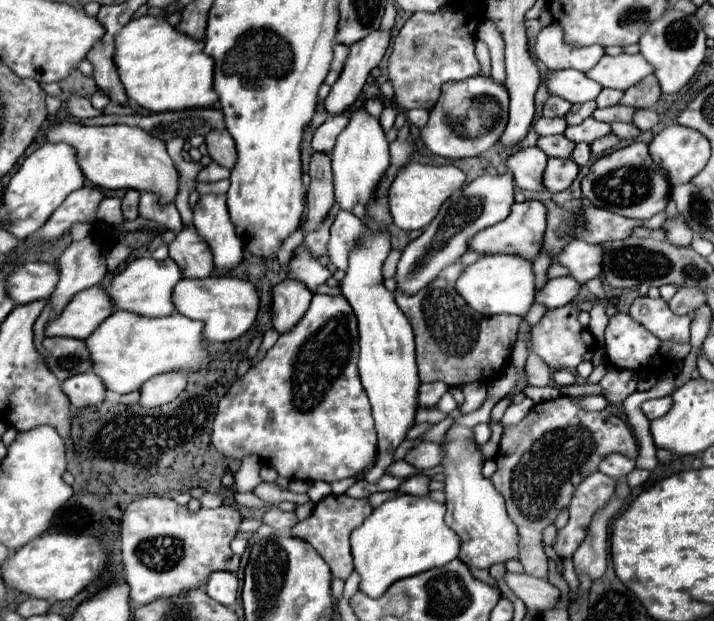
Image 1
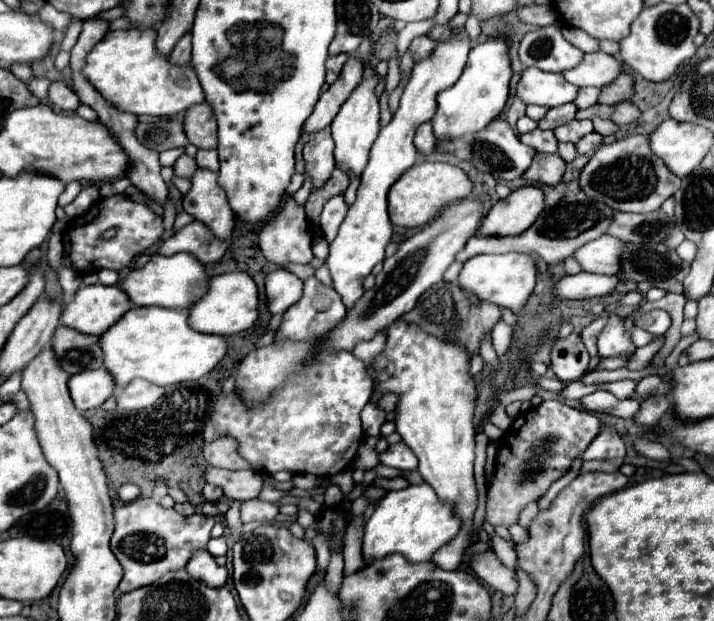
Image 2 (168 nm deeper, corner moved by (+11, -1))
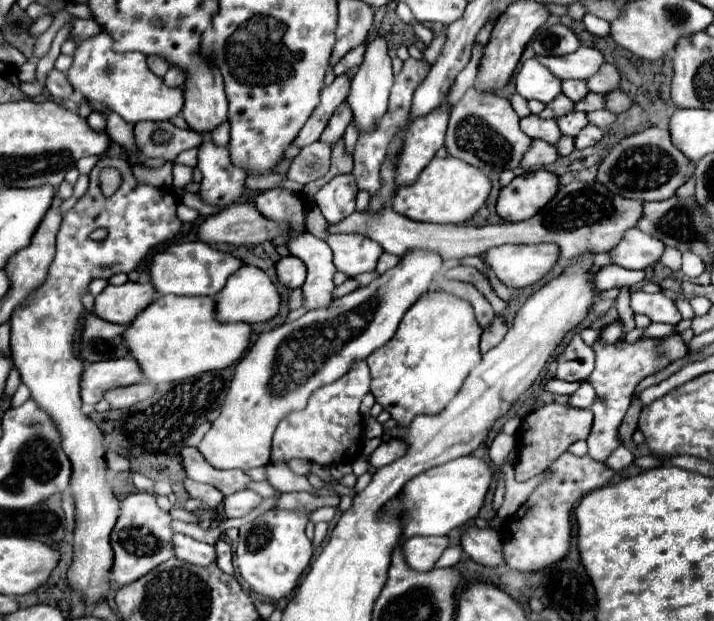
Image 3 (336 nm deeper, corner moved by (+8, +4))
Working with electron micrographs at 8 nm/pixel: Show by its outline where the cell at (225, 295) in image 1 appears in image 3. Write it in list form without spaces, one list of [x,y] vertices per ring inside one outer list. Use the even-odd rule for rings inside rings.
[[[244,264],[236,274],[228,278],[228,284],[216,296],[216,316],[220,322],[266,322],[280,310],[280,294],[272,280],[256,266]]]

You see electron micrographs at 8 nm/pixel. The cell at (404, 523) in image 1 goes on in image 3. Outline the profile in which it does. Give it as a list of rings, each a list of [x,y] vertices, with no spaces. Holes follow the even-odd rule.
[[[460,456],[442,466],[430,468],[424,474],[412,478],[404,492],[386,504],[388,512],[408,514],[410,520],[404,528],[404,538],[412,536],[444,536],[452,528],[464,526],[468,520],[478,516],[478,510],[484,504],[486,492],[494,480],[494,470],[482,458],[476,456]]]

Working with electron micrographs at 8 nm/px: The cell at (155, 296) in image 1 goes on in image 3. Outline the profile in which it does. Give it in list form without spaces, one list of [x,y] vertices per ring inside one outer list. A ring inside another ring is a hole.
[[[202,240],[198,242],[180,242],[170,244],[166,250],[158,252],[152,258],[150,280],[158,294],[178,294],[178,296],[216,296],[228,276],[232,276],[242,266],[242,260],[234,258],[228,252],[220,252]]]

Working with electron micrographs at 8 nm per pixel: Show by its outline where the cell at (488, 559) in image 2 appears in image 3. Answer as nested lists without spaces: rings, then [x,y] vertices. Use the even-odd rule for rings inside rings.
[[[468,526],[460,536],[462,550],[478,564],[500,566],[502,558],[502,536],[494,528]]]

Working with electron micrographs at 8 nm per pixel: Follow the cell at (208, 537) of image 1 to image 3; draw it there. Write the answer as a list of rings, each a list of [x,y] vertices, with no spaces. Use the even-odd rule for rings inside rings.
[[[148,492],[130,494],[120,502],[120,516],[110,534],[110,544],[114,550],[114,564],[110,574],[120,586],[138,580],[140,576],[148,574],[152,568],[174,556],[172,530],[168,524],[170,524],[170,514],[160,510],[156,498]]]

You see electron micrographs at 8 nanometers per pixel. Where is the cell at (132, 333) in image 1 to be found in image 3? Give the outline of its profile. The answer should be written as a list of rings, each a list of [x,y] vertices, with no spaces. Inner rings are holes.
[[[158,296],[124,332],[130,356],[138,360],[148,382],[184,380],[208,370],[222,370],[242,358],[250,344],[250,324],[246,322],[218,322],[216,300],[210,296]]]

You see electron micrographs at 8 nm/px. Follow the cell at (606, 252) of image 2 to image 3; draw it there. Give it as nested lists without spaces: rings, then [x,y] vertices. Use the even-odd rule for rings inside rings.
[[[632,228],[626,232],[622,242],[610,250],[610,254],[612,254],[614,264],[618,266],[632,268],[632,270],[644,270],[660,260],[664,248],[666,246],[654,236],[648,236],[646,232]]]

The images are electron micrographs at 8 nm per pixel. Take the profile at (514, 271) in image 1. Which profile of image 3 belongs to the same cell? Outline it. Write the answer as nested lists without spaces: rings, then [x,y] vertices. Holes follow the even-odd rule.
[[[504,244],[484,254],[498,280],[510,288],[526,288],[540,282],[558,262],[556,244]]]

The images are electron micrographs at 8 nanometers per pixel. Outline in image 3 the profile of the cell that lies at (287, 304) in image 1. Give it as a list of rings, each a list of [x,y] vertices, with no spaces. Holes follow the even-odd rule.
[[[284,256],[278,260],[276,264],[276,274],[278,274],[278,280],[280,284],[284,284],[286,288],[300,288],[304,284],[304,278],[306,278],[306,268],[304,268],[304,262],[296,256]]]

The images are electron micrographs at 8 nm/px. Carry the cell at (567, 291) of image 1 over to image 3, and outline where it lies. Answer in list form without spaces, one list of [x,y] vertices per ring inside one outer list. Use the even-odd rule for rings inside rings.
[[[618,264],[612,266],[604,266],[600,272],[596,272],[594,276],[594,284],[598,290],[610,290],[610,288],[632,288],[636,284],[640,284],[646,278],[644,270],[628,270],[628,268],[620,268]]]

